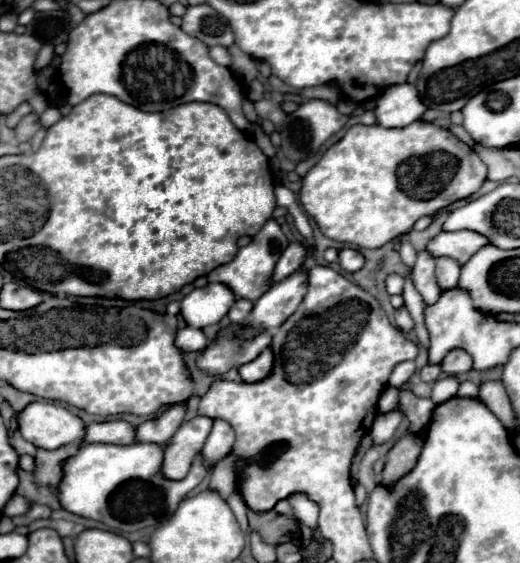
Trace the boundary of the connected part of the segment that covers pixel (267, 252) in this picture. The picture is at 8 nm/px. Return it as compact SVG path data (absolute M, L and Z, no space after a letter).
M272 218L260 230L260 244L258 242L250 242L244 248L240 248L232 262L228 262L228 264L224 264L224 266L220 266L220 268L216 268L216 270L212 270L208 274L208 282L226 284L238 298L258 300L272 286L272 272L274 272L274 266L276 266L276 262L280 258L278 254L282 254L282 250L286 246L288 246L288 238L280 230L278 222Z

